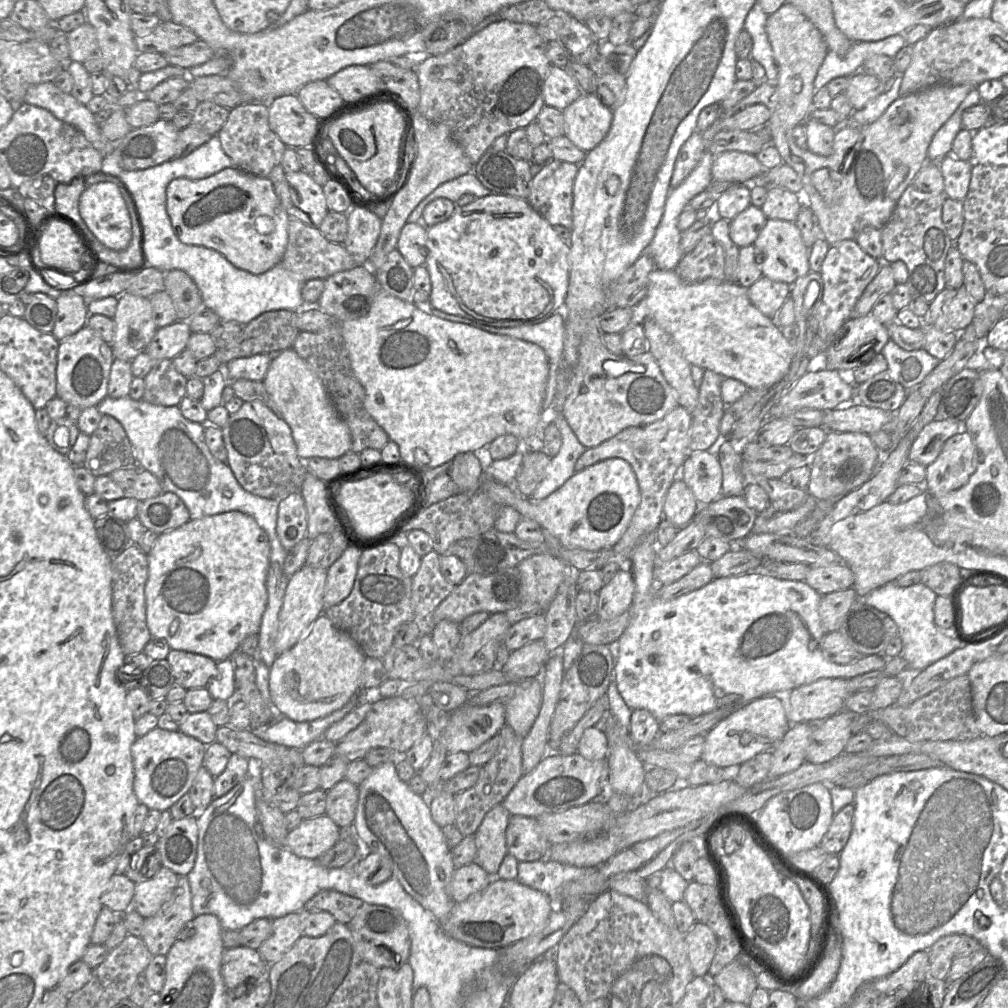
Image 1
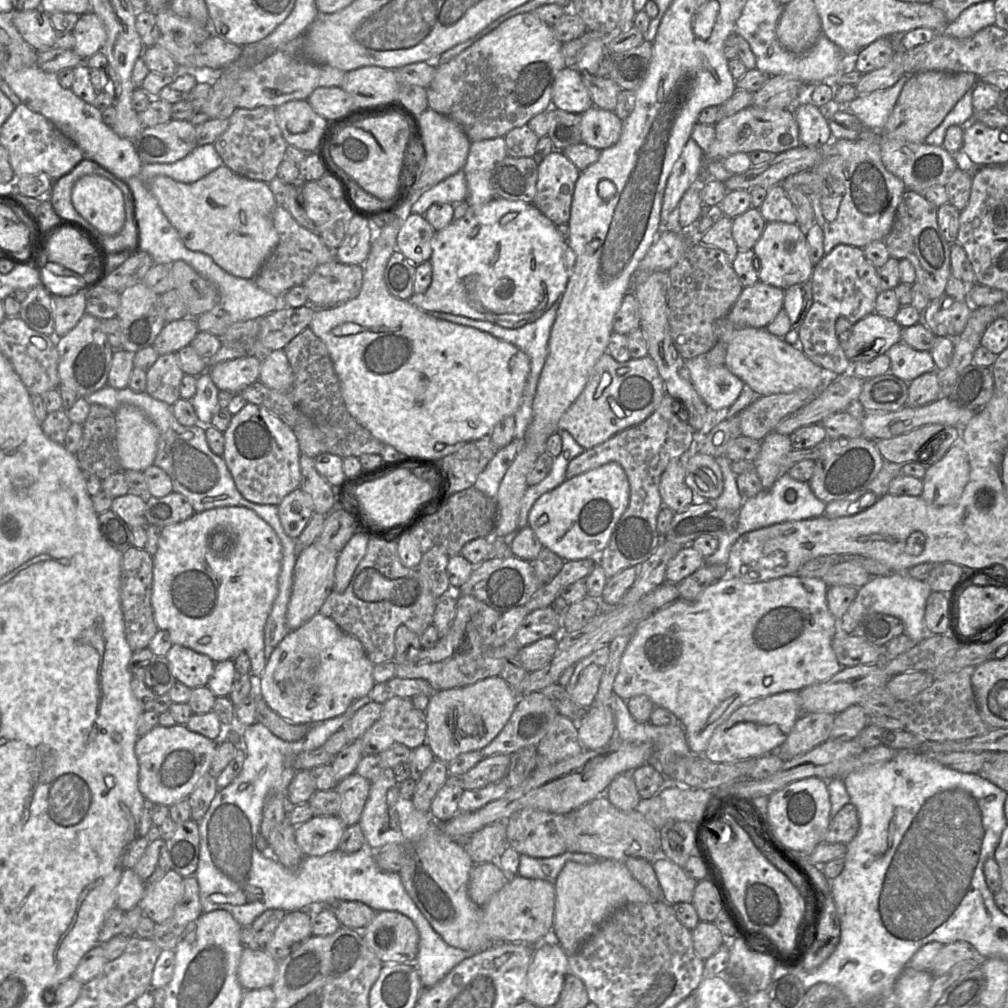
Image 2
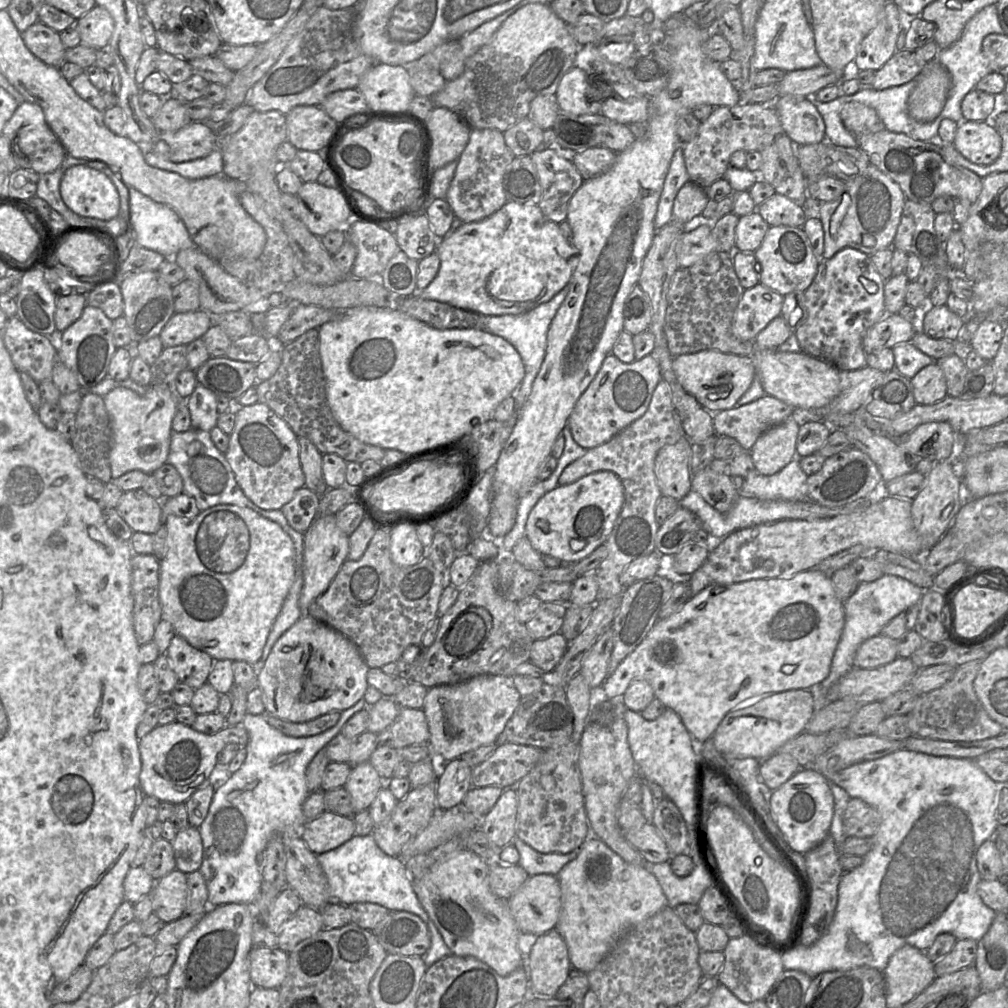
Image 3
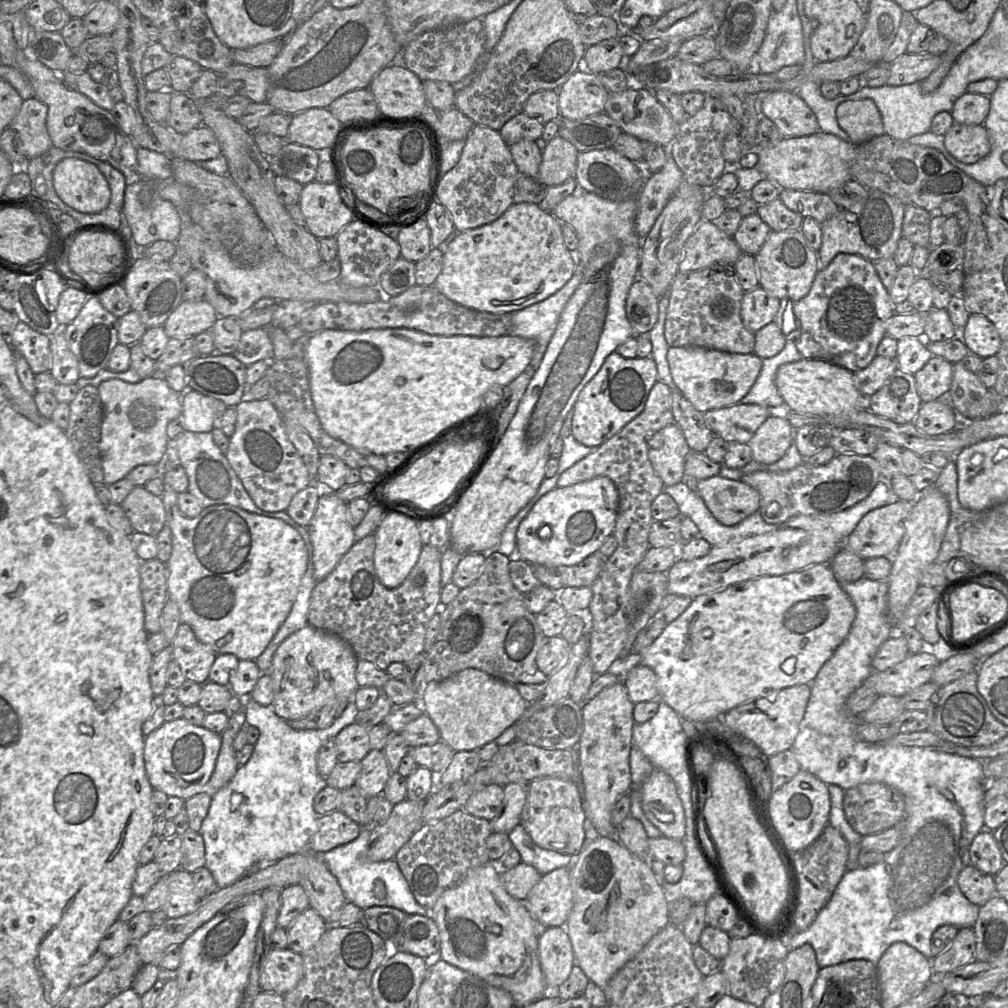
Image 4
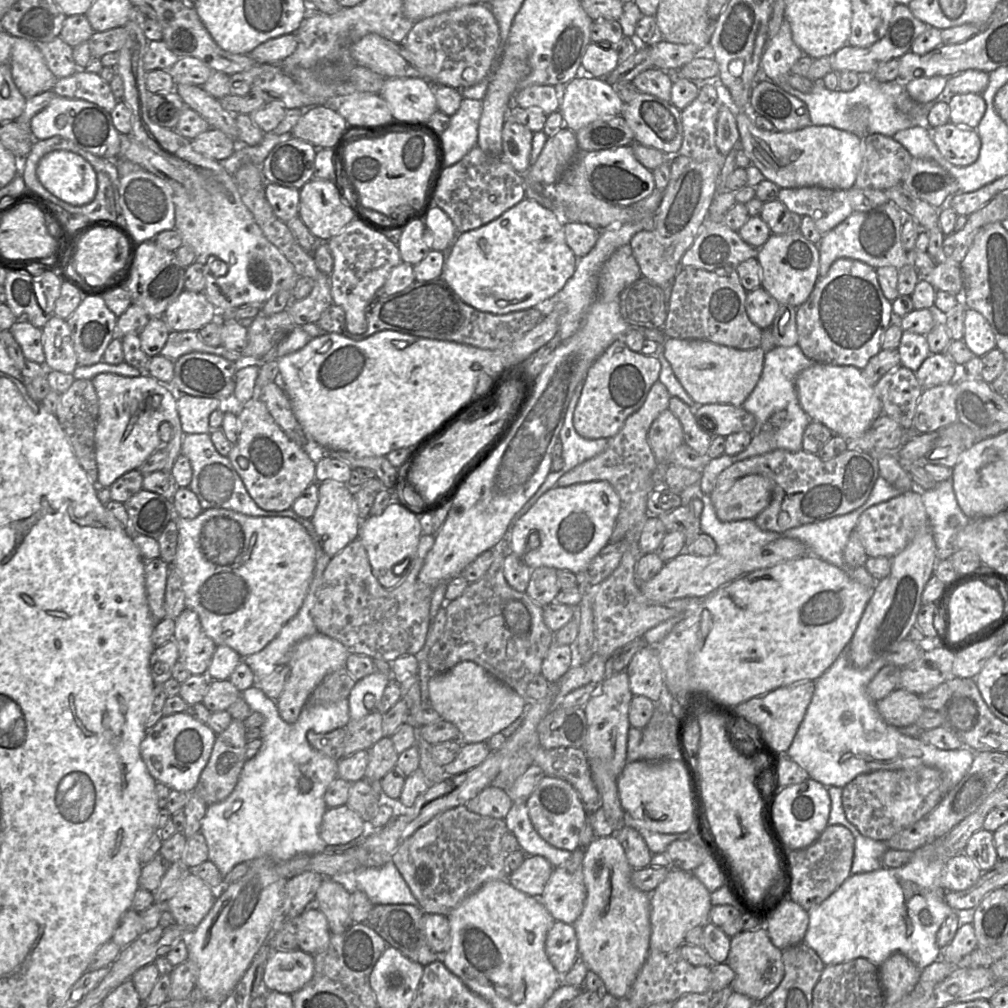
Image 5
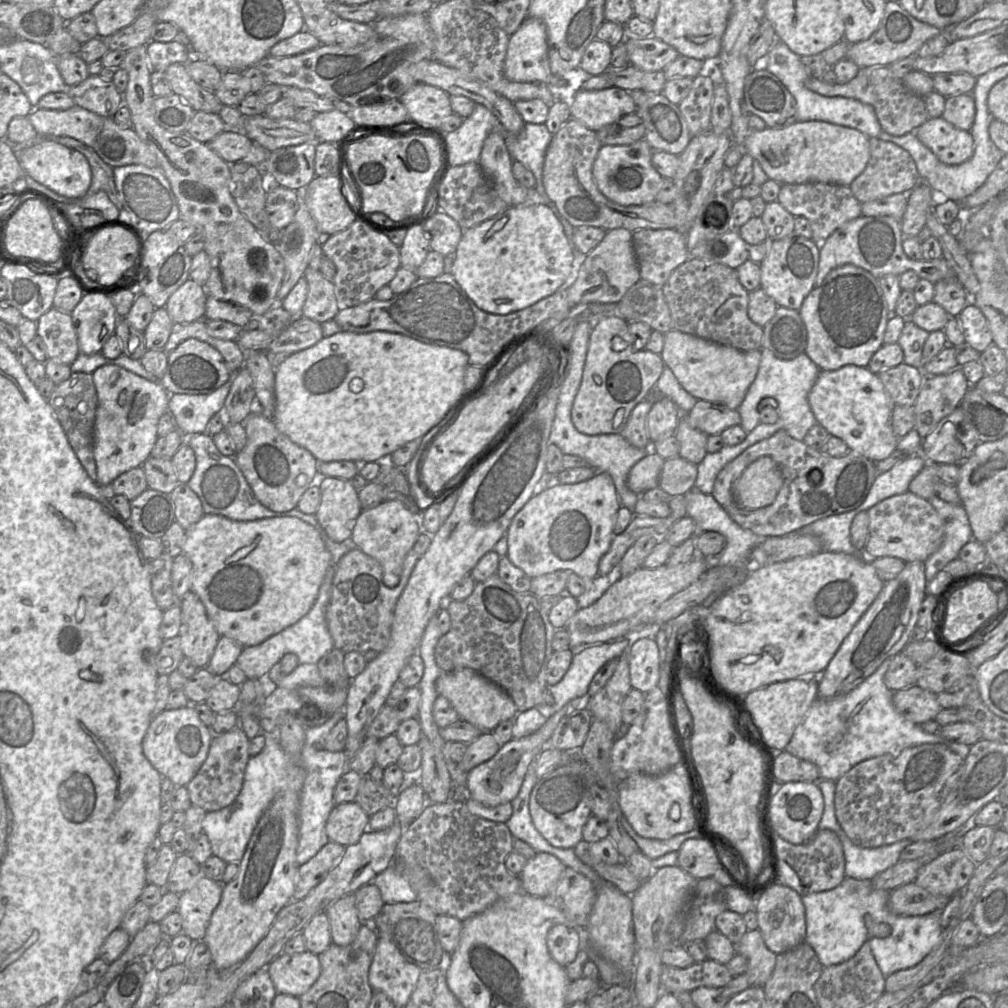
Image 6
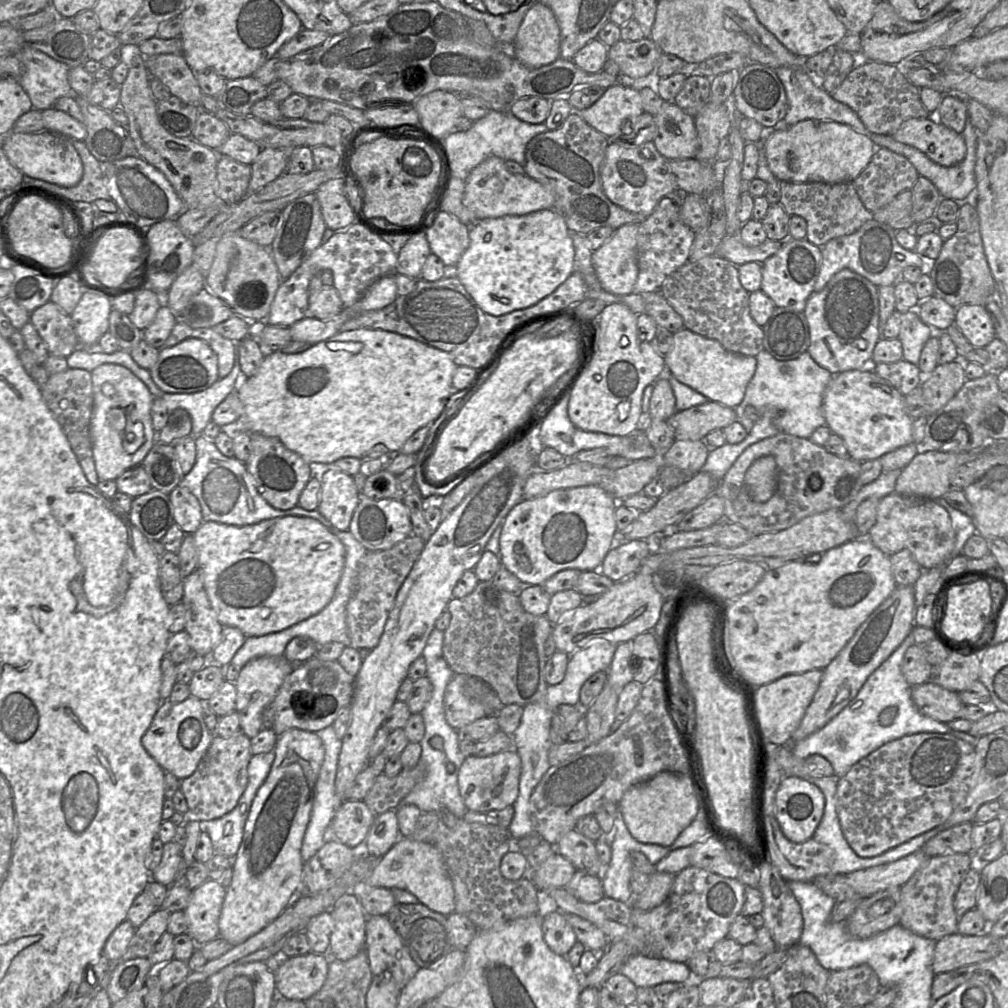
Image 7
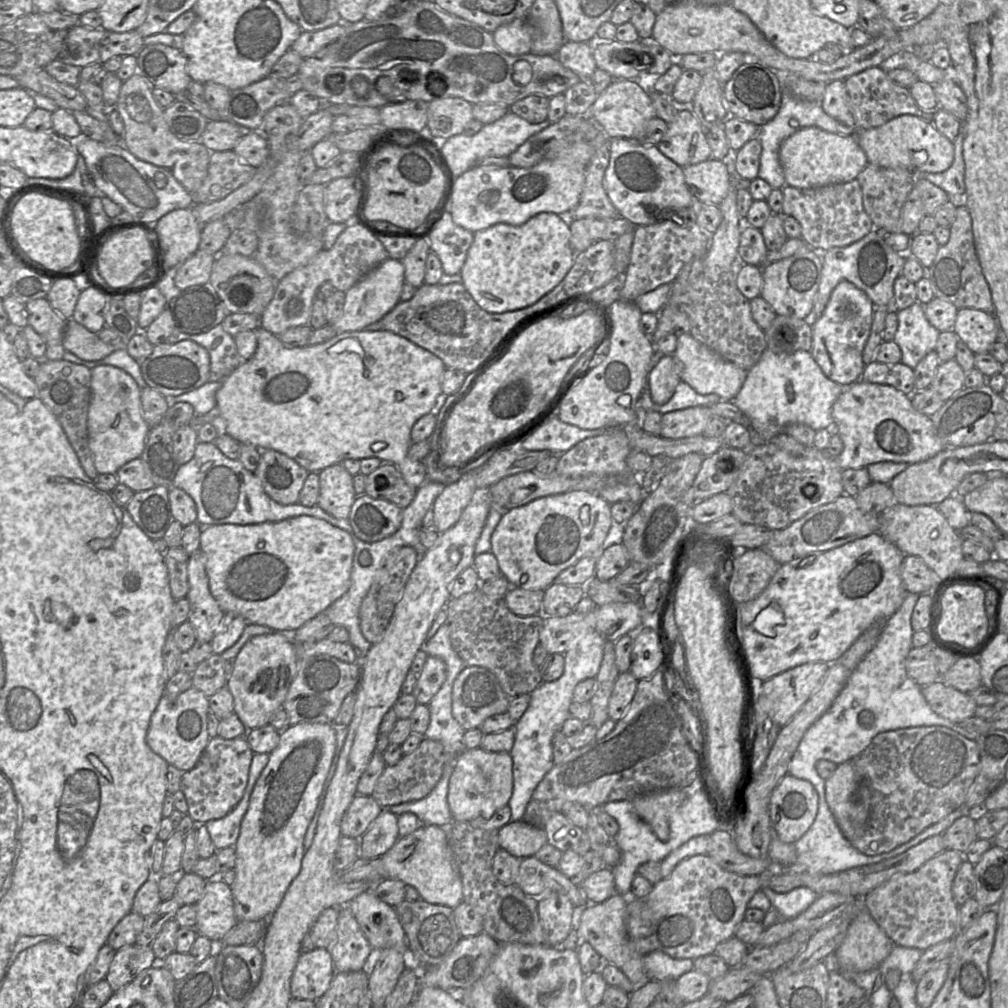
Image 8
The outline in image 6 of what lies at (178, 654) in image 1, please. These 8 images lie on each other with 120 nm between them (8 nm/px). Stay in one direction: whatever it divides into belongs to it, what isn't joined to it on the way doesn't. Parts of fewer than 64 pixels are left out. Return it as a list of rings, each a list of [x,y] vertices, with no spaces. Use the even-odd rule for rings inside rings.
[[[188,591],[181,600],[181,650],[198,668],[208,665],[220,638],[199,597]]]

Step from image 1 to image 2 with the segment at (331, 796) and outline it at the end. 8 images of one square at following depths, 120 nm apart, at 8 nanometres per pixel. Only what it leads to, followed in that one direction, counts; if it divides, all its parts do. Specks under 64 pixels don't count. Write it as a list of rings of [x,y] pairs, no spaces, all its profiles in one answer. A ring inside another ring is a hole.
[[[356,772],[339,781],[335,790],[340,796],[337,816],[347,826],[358,823],[370,793],[371,781]]]

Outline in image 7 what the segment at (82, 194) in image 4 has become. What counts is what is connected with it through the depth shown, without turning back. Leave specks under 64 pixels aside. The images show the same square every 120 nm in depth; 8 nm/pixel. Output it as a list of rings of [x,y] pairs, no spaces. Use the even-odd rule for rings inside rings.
[[[43,130],[35,133],[11,131],[3,138],[2,149],[9,161],[24,176],[41,179],[62,187],[77,185],[83,176],[81,157],[69,139],[63,135]]]

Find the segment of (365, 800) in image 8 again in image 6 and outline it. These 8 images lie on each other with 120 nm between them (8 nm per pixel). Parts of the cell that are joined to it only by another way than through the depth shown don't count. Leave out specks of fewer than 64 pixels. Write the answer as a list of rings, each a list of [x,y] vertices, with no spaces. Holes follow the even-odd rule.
[[[354,802],[334,806],[326,822],[326,834],[330,841],[345,848],[359,841],[369,827],[369,816]]]

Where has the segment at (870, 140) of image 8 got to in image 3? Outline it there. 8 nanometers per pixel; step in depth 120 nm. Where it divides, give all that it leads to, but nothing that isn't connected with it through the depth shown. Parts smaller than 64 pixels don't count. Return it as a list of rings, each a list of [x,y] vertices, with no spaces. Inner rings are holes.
[[[962,121],[952,144],[967,160],[978,165],[992,164],[1002,151],[1001,136],[991,121]]]

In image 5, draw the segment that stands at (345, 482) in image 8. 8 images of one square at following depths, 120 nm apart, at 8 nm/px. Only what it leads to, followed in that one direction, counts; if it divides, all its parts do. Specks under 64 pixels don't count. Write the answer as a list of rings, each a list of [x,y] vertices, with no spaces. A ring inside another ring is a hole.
[[[336,480],[319,482],[319,501],[311,518],[325,553],[331,558],[358,538],[362,520],[355,506],[354,490],[347,483]]]

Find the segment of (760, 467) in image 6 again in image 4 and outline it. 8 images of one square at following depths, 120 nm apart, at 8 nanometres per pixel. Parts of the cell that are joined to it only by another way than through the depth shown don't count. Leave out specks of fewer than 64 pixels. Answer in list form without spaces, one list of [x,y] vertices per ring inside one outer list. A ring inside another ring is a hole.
[[[715,475],[699,480],[697,492],[713,516],[726,526],[737,525],[760,509],[760,494],[741,480]]]

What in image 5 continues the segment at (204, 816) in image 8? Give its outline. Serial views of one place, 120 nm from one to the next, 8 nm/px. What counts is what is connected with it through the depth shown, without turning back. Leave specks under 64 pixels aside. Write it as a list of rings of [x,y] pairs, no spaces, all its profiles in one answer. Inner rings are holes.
[[[232,718],[230,725],[216,735],[211,756],[200,774],[199,781],[192,794],[196,794],[208,806],[225,800],[237,785],[246,760],[246,728],[240,720]]]

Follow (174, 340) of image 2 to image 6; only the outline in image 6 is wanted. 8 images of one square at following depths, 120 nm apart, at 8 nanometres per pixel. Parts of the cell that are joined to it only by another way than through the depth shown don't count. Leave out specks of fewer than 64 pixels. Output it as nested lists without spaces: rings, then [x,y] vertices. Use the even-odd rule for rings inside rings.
[[[192,279],[184,282],[168,299],[165,308],[174,323],[190,323],[204,319],[208,293]]]

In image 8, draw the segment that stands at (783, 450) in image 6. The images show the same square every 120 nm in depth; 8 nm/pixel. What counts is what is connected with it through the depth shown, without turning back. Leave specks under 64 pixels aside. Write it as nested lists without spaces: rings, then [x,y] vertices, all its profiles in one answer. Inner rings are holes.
[[[770,442],[750,446],[739,477],[726,491],[733,501],[731,514],[743,524],[771,530],[785,529],[809,511],[844,494],[842,471],[834,458],[814,445],[806,446],[799,456],[791,456]],[[808,484],[817,488],[810,499],[803,494],[803,488]]]

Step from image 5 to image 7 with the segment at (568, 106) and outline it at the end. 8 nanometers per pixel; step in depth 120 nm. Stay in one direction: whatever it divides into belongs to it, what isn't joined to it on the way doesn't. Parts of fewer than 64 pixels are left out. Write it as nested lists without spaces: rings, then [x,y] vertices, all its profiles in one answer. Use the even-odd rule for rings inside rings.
[[[615,83],[591,106],[577,113],[609,140],[618,139],[622,123],[644,112],[639,85]]]

